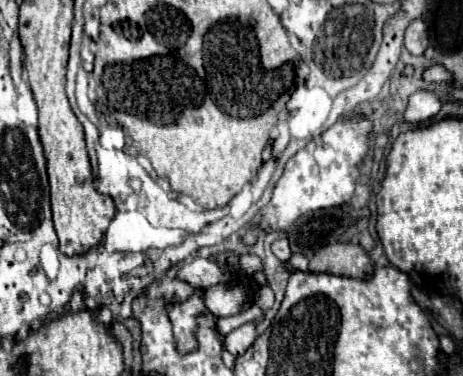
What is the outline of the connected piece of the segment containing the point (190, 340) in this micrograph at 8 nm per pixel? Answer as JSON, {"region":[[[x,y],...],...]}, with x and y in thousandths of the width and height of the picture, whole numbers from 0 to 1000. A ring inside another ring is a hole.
{"region":[[[436,766],[419,771],[419,782],[406,798],[393,803],[363,803],[363,840],[376,867],[376,904],[389,941],[410,941],[428,926],[428,840],[441,840],[449,830],[441,809],[441,777]]]}

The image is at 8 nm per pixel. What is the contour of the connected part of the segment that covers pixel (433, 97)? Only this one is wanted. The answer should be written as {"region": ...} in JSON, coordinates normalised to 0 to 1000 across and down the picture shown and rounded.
{"region":[[[907,239],[907,245],[886,255],[868,319],[881,324],[881,330],[898,330],[898,324],[924,319],[937,303],[946,303],[950,282],[955,282],[955,266],[946,261],[946,250],[924,245],[924,239]]]}

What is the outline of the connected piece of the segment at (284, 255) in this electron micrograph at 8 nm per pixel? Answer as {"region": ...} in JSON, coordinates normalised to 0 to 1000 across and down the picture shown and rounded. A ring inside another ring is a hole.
{"region":[[[618,633],[592,638],[592,644],[587,644],[587,670],[592,670],[592,681],[600,681],[609,697],[618,697],[618,691],[631,681],[626,654],[622,654],[622,638],[618,638]]]}

